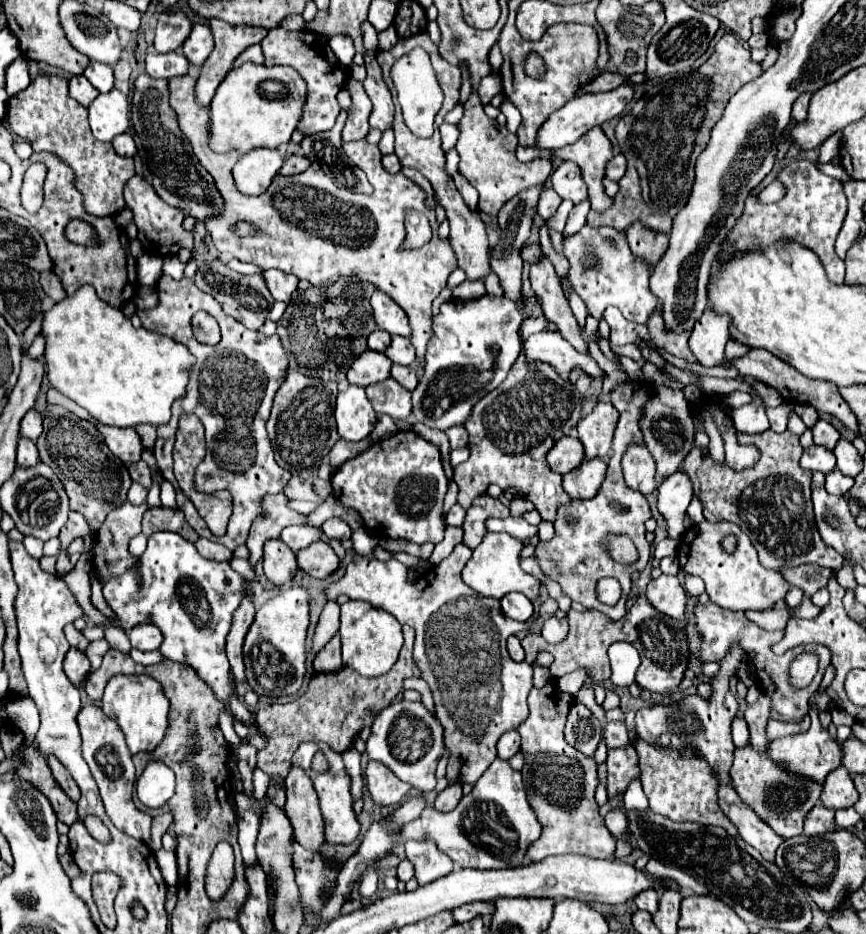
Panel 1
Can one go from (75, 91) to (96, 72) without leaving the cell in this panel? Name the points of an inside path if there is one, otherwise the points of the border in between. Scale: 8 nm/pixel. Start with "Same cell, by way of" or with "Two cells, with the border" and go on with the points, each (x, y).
Two cells, with the border (83, 74), (84, 77), (86, 77), (86, 79), (88, 79), (88, 81), (90, 81), (90, 83), (99, 91), (99, 93)

